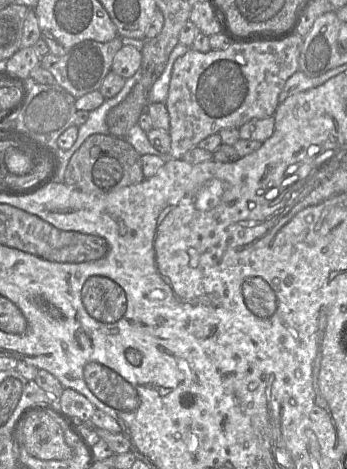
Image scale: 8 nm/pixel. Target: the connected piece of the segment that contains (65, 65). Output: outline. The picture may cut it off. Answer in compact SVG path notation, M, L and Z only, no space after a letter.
M117 36L109 42L83 41L63 56L56 56L49 52L40 58L40 65L54 76L56 84L77 99L100 89L103 80L111 71L114 56L123 47L121 39Z

